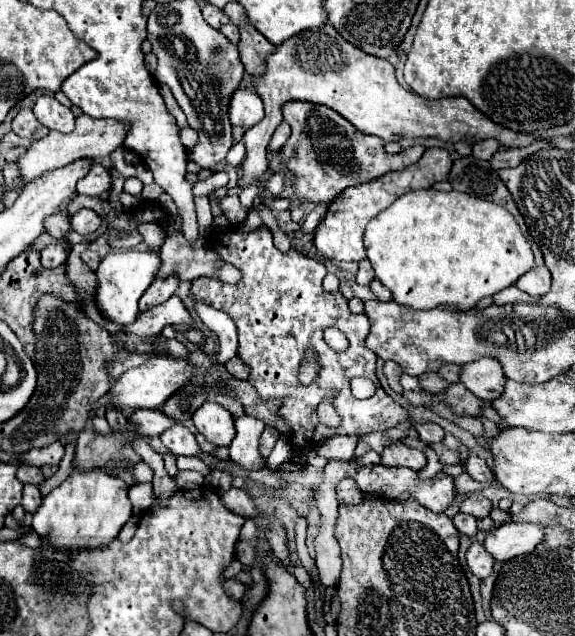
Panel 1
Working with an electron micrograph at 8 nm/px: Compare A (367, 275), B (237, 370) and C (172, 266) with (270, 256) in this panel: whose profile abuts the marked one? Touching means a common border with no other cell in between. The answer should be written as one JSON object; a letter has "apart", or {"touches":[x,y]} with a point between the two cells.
{"A":"apart","B":{"touches":[246,364]},"C":{"touches":[222,260]}}

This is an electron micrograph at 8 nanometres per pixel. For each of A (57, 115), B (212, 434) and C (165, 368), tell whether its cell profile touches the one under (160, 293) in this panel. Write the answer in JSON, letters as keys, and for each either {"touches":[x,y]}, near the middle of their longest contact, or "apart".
{"A":"apart","B":"apart","C":"apart"}

